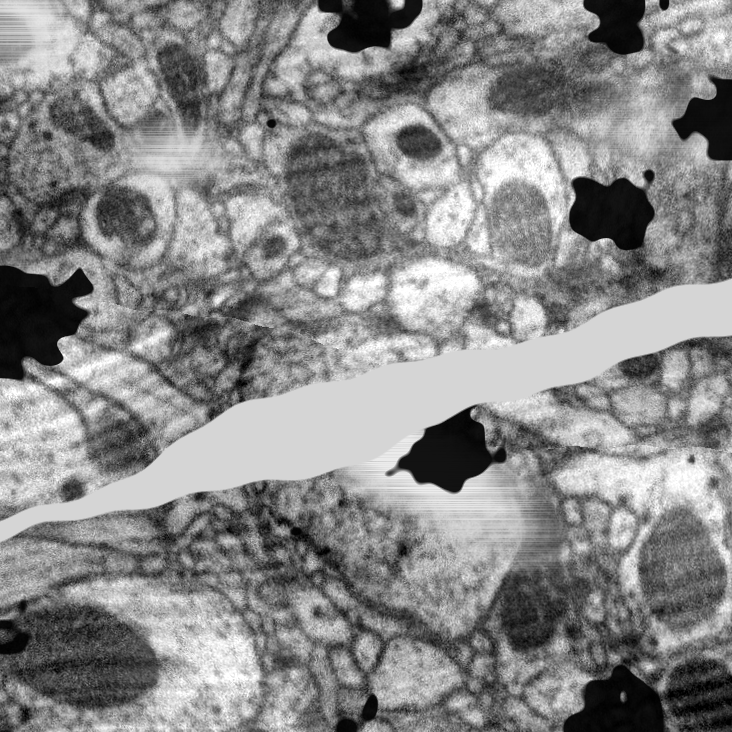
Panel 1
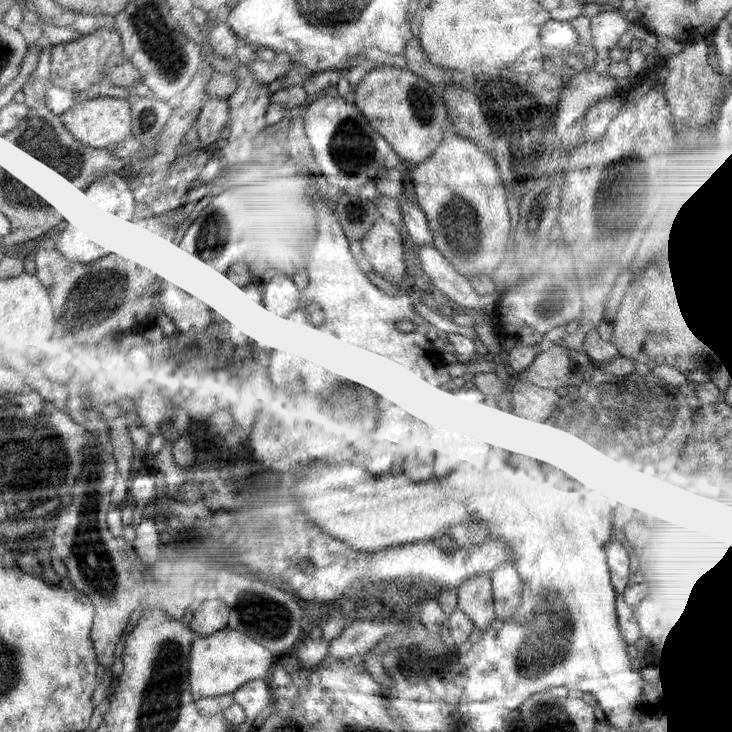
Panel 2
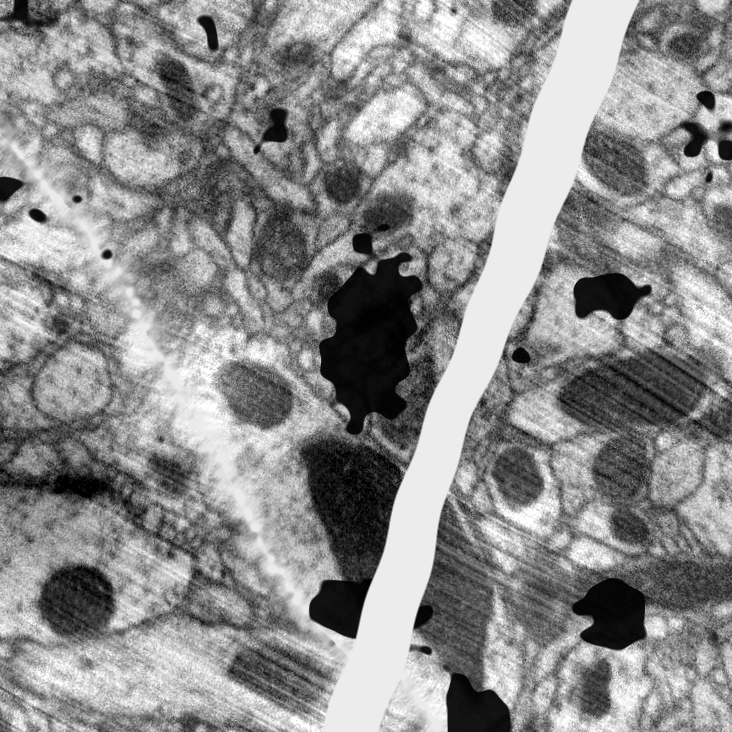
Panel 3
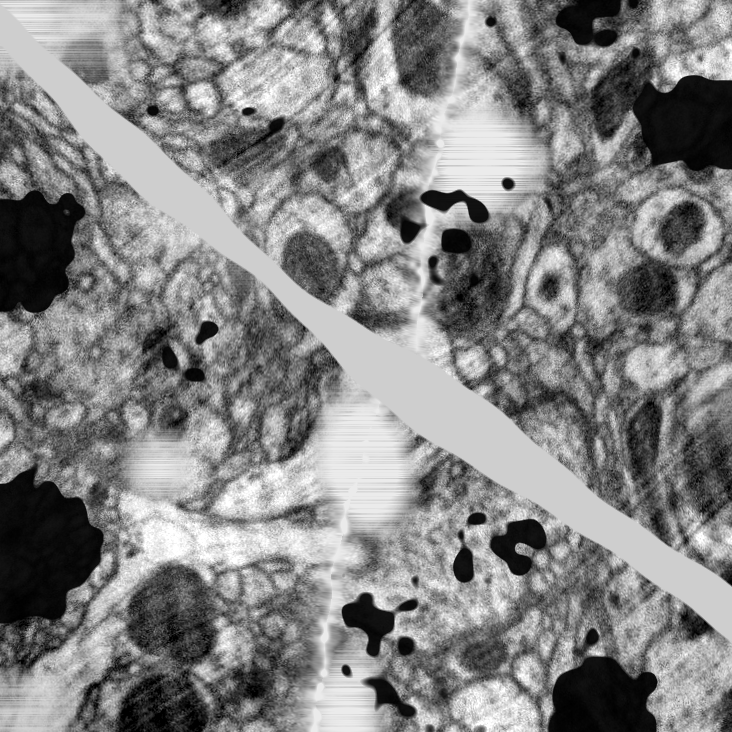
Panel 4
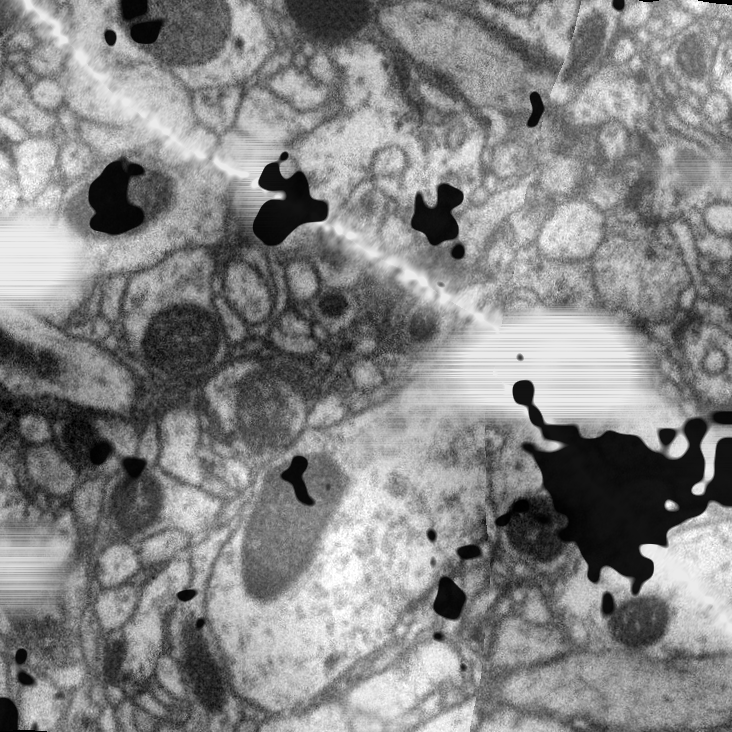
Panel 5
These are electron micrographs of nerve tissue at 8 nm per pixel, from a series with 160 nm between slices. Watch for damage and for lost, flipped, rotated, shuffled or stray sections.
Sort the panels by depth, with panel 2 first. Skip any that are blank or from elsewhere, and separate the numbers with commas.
2, 4, 1, 5, 3

